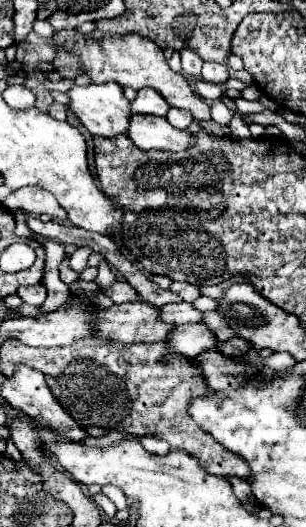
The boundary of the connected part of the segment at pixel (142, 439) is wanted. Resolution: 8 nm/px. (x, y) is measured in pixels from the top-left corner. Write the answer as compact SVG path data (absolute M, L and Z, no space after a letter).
M138 436L136 440L152 454L166 454L168 448L170 448L164 440L158 440L158 438L152 438L152 436Z

